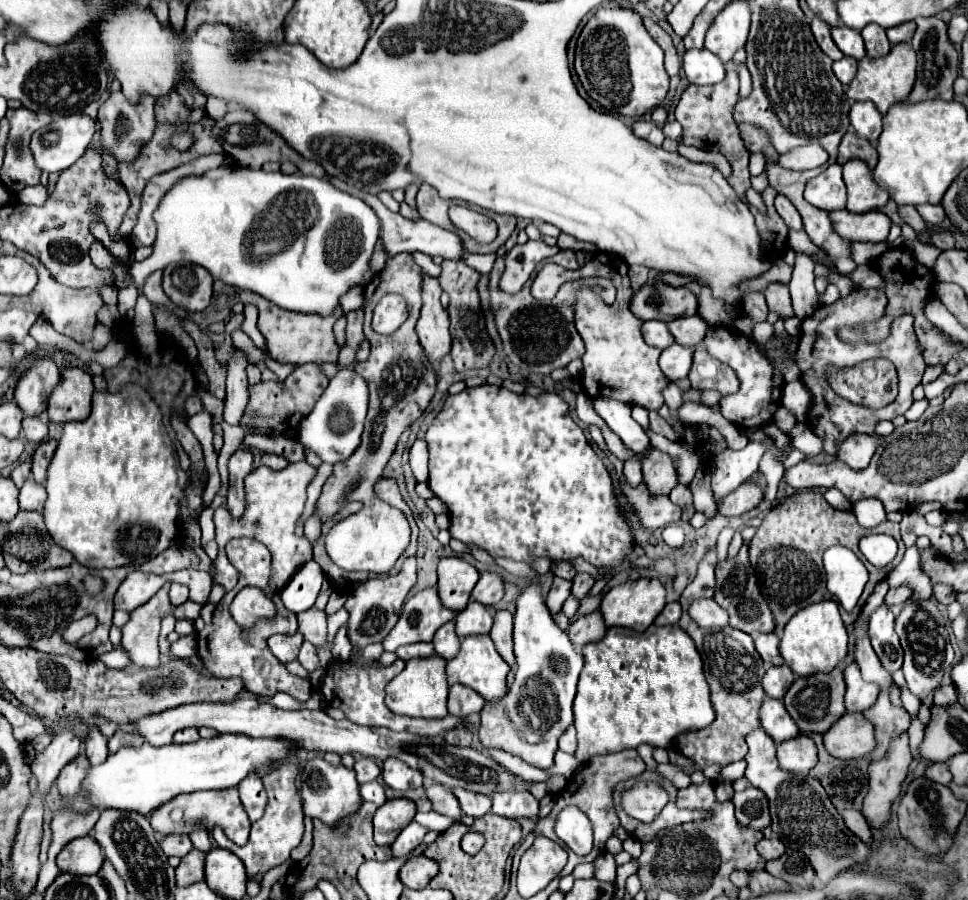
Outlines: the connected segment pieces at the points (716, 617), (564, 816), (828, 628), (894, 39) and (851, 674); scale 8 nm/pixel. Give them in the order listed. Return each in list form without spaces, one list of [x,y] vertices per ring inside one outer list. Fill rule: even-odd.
[[[700,598],[690,606],[690,618],[700,626],[726,626],[728,614],[714,600]]]
[[[568,806],[558,814],[556,836],[578,856],[584,856],[592,850],[590,820],[574,806]]]
[[[824,600],[794,614],[794,618],[790,618],[784,628],[780,654],[796,676],[810,676],[816,672],[828,674],[830,670],[834,670],[848,654],[848,632],[840,618],[838,604],[834,600]]]
[[[906,22],[906,24],[900,24],[900,26],[894,26],[894,28],[886,30],[888,40],[890,40],[892,46],[900,44],[900,42],[910,42],[914,32],[916,32],[916,24],[914,22]]]
[[[848,664],[844,668],[844,680],[846,680],[846,710],[848,712],[864,712],[870,706],[874,706],[878,696],[878,686],[872,682],[866,682],[860,676],[860,670],[856,664]]]

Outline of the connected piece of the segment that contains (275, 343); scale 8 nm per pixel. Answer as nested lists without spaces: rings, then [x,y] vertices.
[[[240,292],[242,302],[254,304],[260,312],[258,318],[258,330],[266,338],[266,352],[270,354],[272,360],[280,364],[322,364],[322,362],[336,362],[338,360],[338,344],[332,332],[334,322],[342,316],[342,310],[338,308],[330,316],[318,316],[318,314],[300,314],[300,312],[290,312],[284,308],[278,308],[276,304],[268,302],[266,298],[254,294],[254,292]]]

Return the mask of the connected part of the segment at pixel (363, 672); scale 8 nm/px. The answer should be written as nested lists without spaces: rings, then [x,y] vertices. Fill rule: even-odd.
[[[352,650],[348,660],[338,660],[334,658],[332,664],[326,668],[326,676],[322,678],[320,690],[324,694],[324,700],[328,704],[334,704],[334,698],[338,700],[338,708],[344,712],[344,716],[360,726],[384,726],[390,730],[406,730],[412,734],[420,734],[420,736],[438,736],[444,734],[452,728],[456,728],[458,724],[462,724],[460,718],[454,716],[446,716],[440,720],[426,720],[426,718],[410,718],[410,716],[398,716],[394,712],[388,710],[388,706],[384,704],[384,686],[398,676],[404,670],[404,662],[398,658],[394,664],[390,666],[382,666],[380,660],[368,662],[366,666],[362,666],[362,650]]]

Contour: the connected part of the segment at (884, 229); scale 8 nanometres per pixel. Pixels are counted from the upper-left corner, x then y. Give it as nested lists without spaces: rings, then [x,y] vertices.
[[[834,210],[830,214],[834,230],[850,242],[882,242],[890,232],[890,218],[880,210],[866,214],[850,214],[850,210]]]

